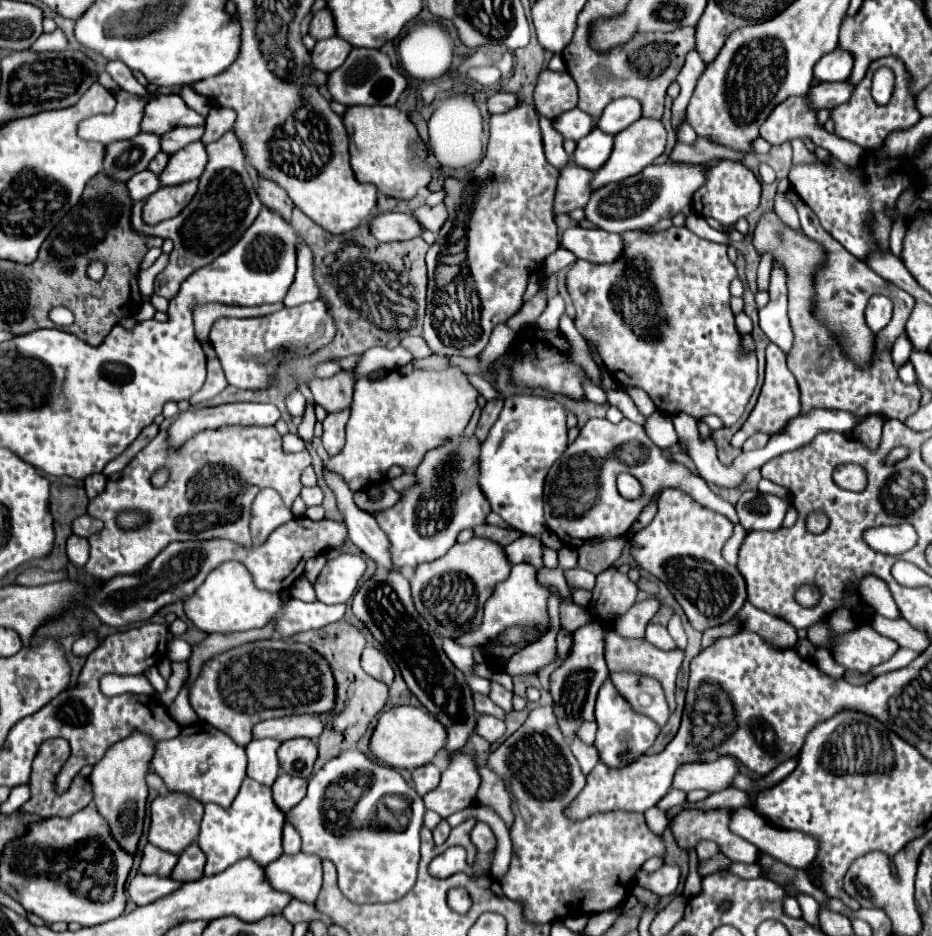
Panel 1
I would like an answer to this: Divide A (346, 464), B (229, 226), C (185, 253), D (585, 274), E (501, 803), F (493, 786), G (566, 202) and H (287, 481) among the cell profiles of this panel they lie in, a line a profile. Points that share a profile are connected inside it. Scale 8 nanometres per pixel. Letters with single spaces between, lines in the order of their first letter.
A
B C
D
E F
G
H

